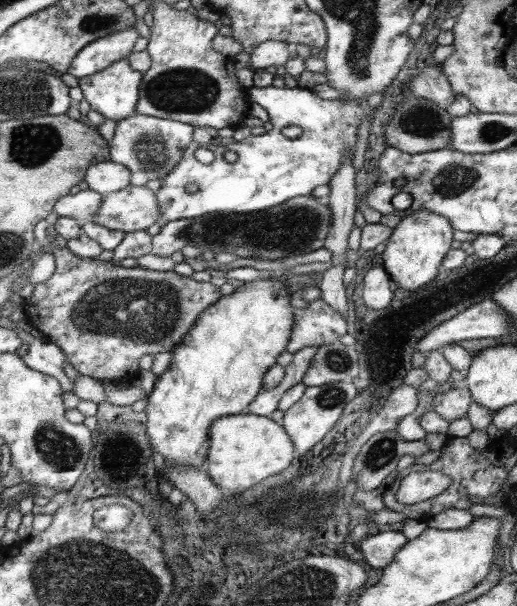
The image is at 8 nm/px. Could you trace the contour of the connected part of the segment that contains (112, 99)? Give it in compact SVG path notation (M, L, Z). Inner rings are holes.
M123 58L111 64L109 68L103 69L102 72L79 78L78 86L82 89L85 101L89 102L90 109L98 111L107 119L119 121L135 113L135 105L138 105L138 100L141 99L142 80L143 74L133 70L127 58Z

